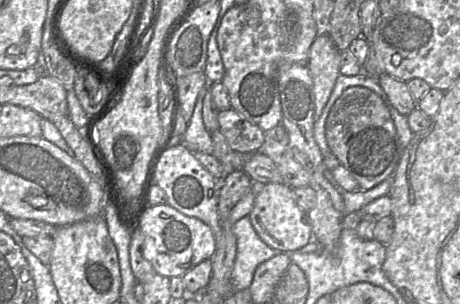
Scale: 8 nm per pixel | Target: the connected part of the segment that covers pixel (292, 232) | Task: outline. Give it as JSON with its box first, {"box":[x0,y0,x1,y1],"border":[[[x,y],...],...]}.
{"box":[249,183,314,253],"border":[[[284,183],[259,186],[249,217],[253,228],[265,244],[274,250],[292,253],[314,240],[308,212],[300,208],[291,187]]]}

